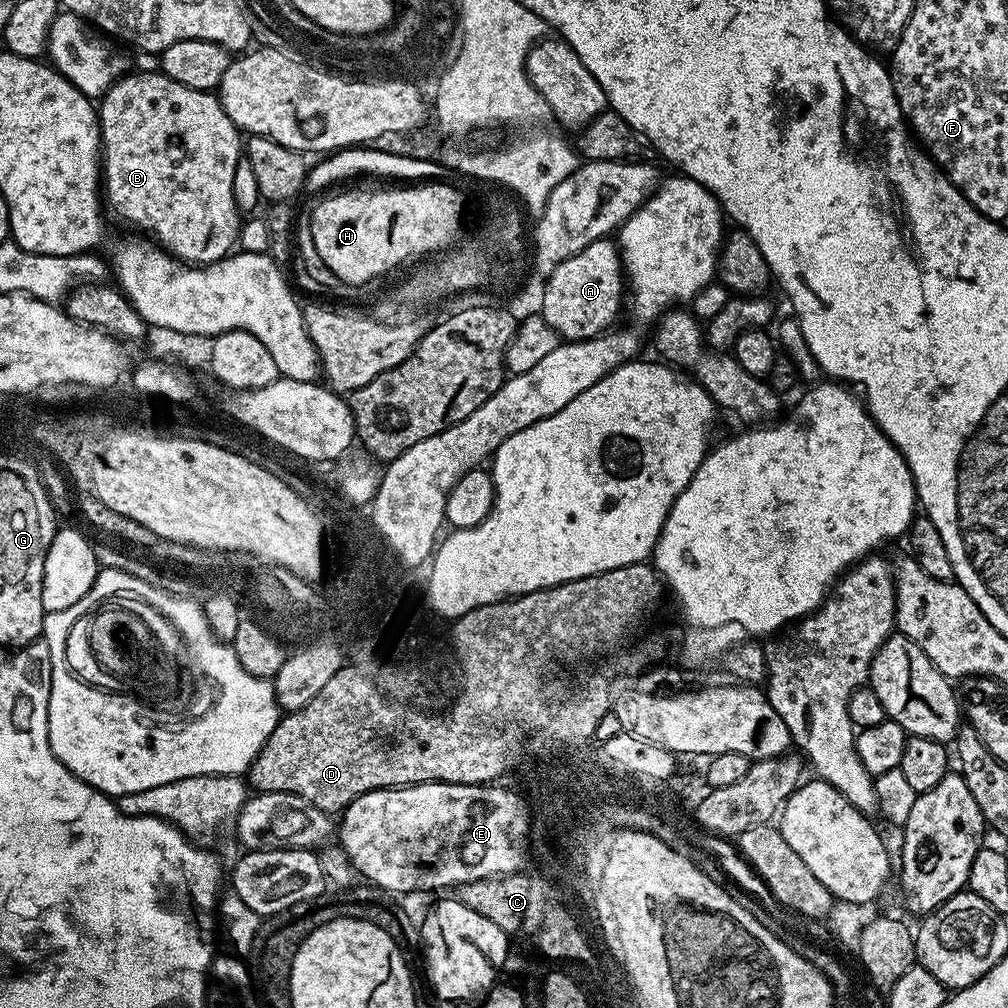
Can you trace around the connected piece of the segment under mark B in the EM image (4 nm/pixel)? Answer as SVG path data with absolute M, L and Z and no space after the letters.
M159 70L131 72L115 80L98 100L102 192L107 207L112 207L118 219L145 228L140 229L145 233L156 232L155 243L177 260L192 266L222 260L233 251L242 223L234 202L234 170L242 158L242 133L226 114L219 95L190 90Z

